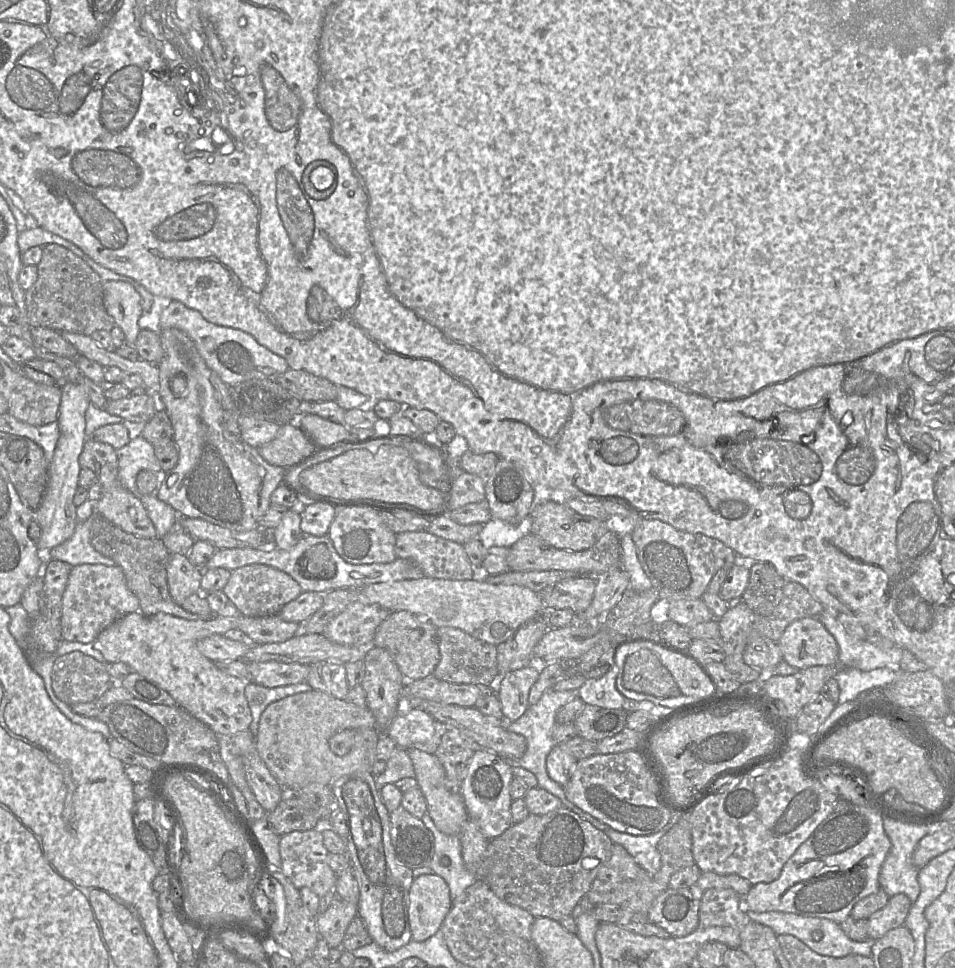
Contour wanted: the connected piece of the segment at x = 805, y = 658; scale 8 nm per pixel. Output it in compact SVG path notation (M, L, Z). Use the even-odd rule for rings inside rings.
M815 617L792 622L785 629L778 645L783 661L798 669L838 664L837 642Z

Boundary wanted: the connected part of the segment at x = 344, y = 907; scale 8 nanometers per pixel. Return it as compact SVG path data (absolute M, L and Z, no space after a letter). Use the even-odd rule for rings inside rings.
M345 900L333 901L330 907L317 916L316 926L330 948L341 947L345 932L357 916L357 905Z

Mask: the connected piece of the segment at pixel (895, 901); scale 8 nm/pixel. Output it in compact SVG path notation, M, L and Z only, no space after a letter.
M899 893L891 896L882 909L867 919L868 938L878 940L889 930L903 926L911 906L907 895Z

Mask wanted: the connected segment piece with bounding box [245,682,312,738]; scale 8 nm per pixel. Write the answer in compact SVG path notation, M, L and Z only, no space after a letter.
M250 682L245 687L245 696L252 715L249 731L251 731L256 738L260 716L270 703L293 694L308 692L311 689L312 687L306 682L273 688Z

